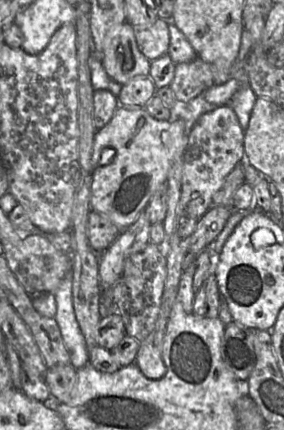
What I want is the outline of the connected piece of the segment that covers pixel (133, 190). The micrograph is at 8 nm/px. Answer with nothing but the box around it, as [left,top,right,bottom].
[90,105,188,230]

